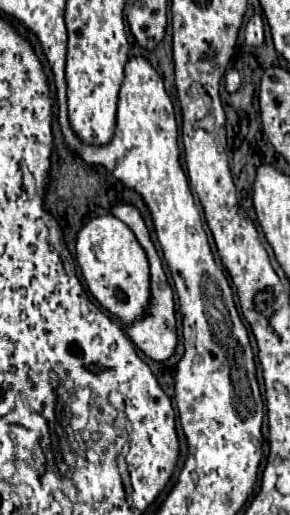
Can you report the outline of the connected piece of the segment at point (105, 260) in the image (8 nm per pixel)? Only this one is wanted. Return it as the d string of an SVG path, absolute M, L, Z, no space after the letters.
M93 218L79 230L75 250L81 274L95 300L105 310L115 314L123 324L127 324L127 320L139 320L151 300L149 262L133 232L117 218Z

